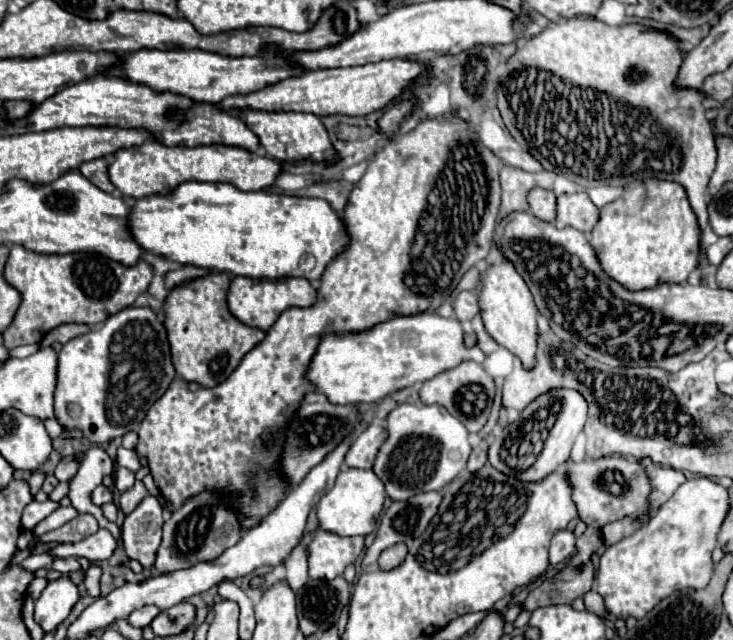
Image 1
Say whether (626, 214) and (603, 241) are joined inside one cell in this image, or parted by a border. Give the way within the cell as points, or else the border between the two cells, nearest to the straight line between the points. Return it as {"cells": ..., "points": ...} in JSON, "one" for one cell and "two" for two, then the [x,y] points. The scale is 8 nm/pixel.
{"cells":"one","points":[[615,227]]}

